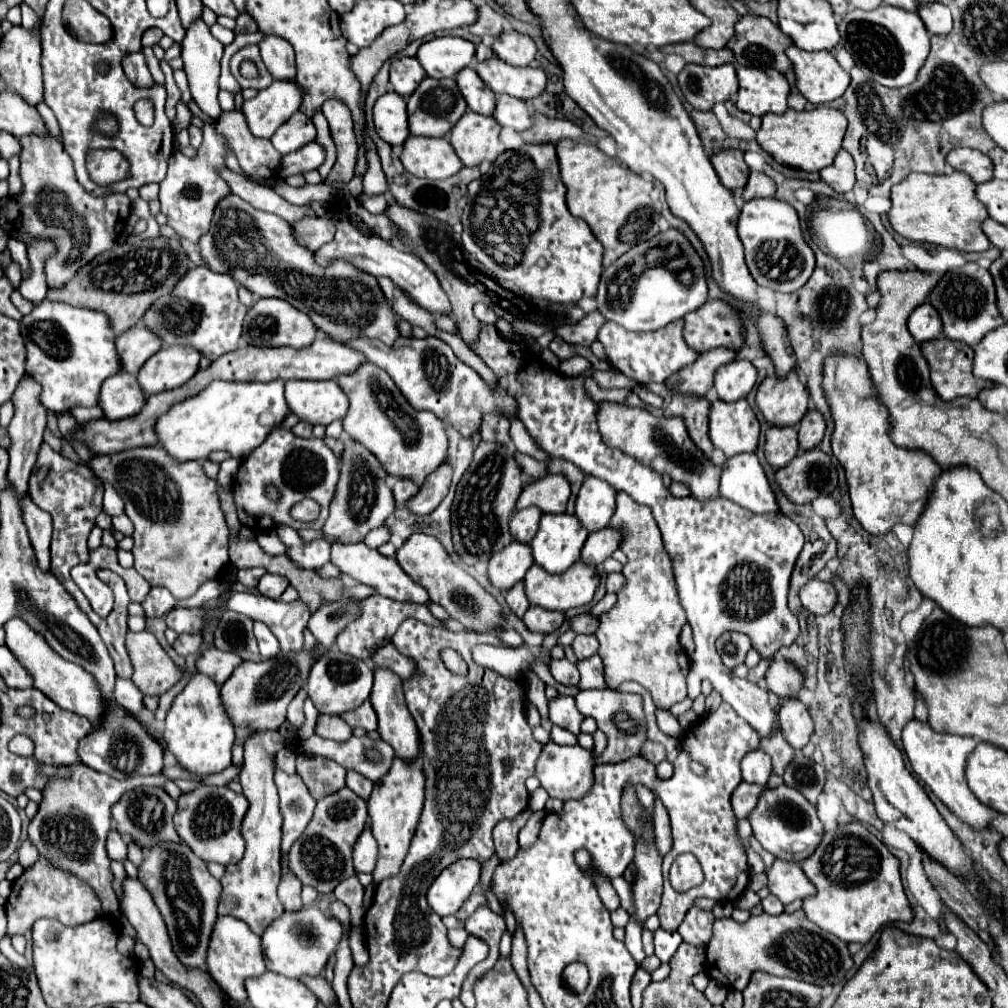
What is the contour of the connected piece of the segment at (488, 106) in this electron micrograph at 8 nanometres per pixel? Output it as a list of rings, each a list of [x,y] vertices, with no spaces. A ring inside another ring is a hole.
[[[464,67],[458,75],[456,75],[456,83],[460,87],[460,93],[464,95],[468,107],[474,113],[480,115],[492,115],[494,105],[496,105],[496,95],[492,93],[492,89],[488,89],[484,85],[484,81],[478,77],[478,73],[472,67]]]

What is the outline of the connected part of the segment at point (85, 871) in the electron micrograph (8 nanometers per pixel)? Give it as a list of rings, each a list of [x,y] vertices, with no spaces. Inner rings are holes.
[[[72,763],[66,767],[70,769],[68,779],[52,775],[42,789],[42,803],[36,817],[30,821],[28,839],[38,847],[40,855],[56,863],[56,867],[64,867],[64,871],[72,871],[76,877],[90,883],[100,895],[104,915],[112,915],[114,919],[118,919],[120,909],[112,891],[112,871],[110,859],[106,855],[106,835],[112,821],[110,807],[116,803],[116,799],[120,799],[124,791],[140,785],[130,783],[132,779],[112,779],[110,775],[94,771],[84,763]]]

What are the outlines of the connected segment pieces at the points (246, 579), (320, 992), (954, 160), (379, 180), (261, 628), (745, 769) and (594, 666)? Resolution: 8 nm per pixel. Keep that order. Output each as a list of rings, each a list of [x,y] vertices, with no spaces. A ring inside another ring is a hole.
[[[252,567],[252,569],[240,569],[238,573],[236,573],[236,579],[244,585],[244,587],[248,587],[248,589],[254,589],[256,587],[256,583],[258,583],[258,579],[264,575],[266,571],[264,569],[260,569],[260,567]]]
[[[302,975],[300,977],[300,981],[308,987],[308,989],[312,989],[312,993],[328,1007],[330,1003],[336,1003],[336,995],[334,995],[334,991],[332,991],[332,987],[328,985],[328,981],[326,981],[326,977],[322,977],[322,975],[318,975],[318,977],[310,977],[310,975]]]
[[[968,147],[954,149],[954,151],[948,153],[946,163],[950,163],[956,171],[968,173],[974,179],[976,185],[992,179],[992,171],[994,171],[992,161],[976,149],[968,149]]]
[[[366,135],[366,143],[368,143],[368,149],[370,149],[370,153],[368,153],[368,165],[370,167],[368,167],[368,173],[363,177],[361,196],[386,195],[390,191],[390,187],[388,187],[386,175],[384,175],[384,171],[380,167],[380,159],[376,155],[376,149],[374,149],[374,145],[372,145],[372,141],[370,141],[368,135]]]
[[[260,621],[254,623],[254,635],[256,635],[258,647],[260,647],[262,659],[270,659],[272,655],[280,653],[280,641],[276,639],[276,635],[272,635],[272,631],[264,623],[260,623]]]
[[[756,749],[742,759],[742,779],[744,781],[766,785],[770,773],[772,773],[772,763],[764,751]]]
[[[592,655],[584,661],[578,661],[580,671],[580,689],[604,689],[604,663],[600,655]]]

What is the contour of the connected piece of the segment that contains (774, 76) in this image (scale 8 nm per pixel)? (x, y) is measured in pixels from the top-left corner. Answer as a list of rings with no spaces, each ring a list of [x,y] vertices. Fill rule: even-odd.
[[[738,67],[736,75],[740,81],[736,99],[740,111],[758,117],[766,113],[782,115],[788,111],[790,85],[784,75],[780,75],[778,71],[760,71],[750,67]]]

